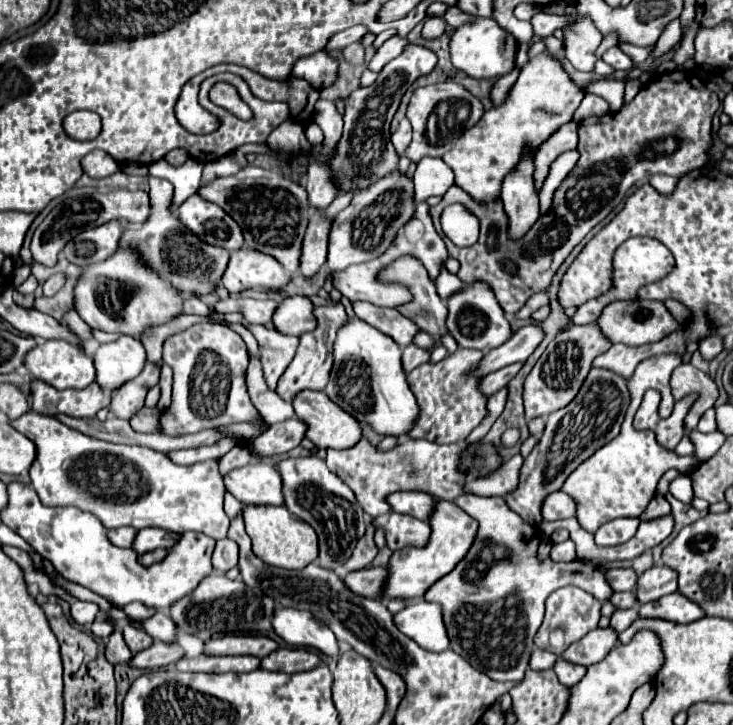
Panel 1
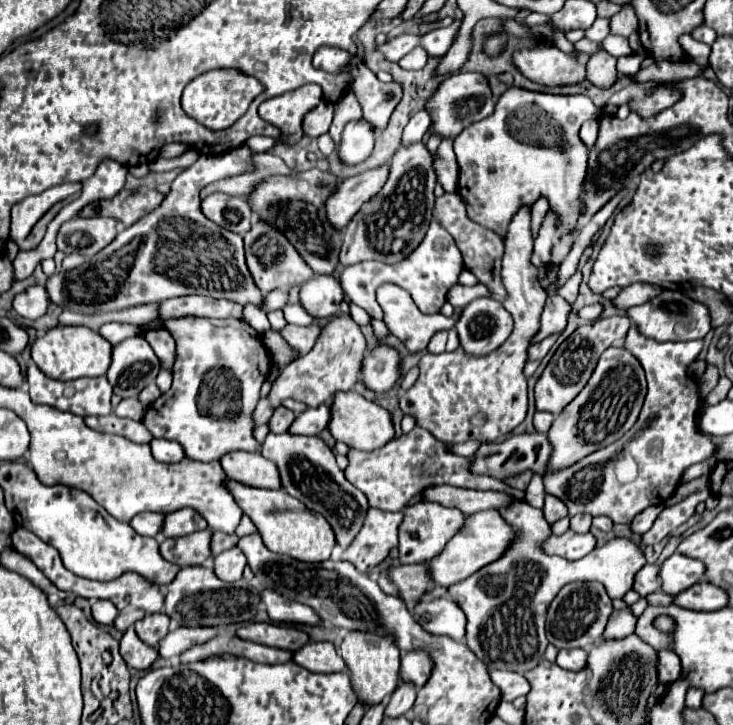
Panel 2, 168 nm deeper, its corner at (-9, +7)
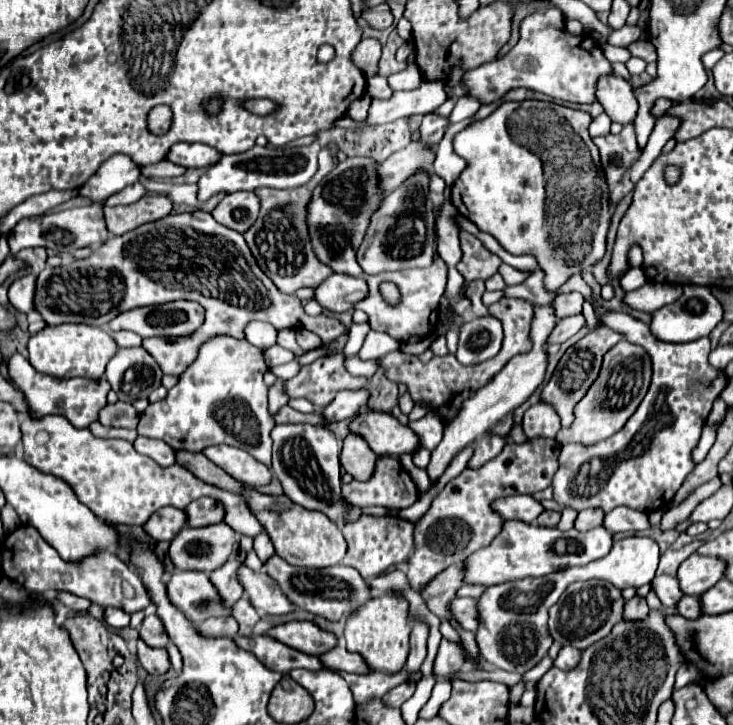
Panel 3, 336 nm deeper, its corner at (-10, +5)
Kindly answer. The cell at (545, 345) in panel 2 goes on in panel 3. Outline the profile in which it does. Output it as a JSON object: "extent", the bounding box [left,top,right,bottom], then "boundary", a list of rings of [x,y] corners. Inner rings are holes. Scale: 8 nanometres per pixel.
{"extent":[551,314,585,342],"boundary":[[[575,314],[575,316],[567,316],[567,318],[561,318],[555,326],[555,330],[551,332],[551,342],[565,342],[569,340],[573,334],[577,334],[581,328],[585,326],[585,316],[583,314]]]}

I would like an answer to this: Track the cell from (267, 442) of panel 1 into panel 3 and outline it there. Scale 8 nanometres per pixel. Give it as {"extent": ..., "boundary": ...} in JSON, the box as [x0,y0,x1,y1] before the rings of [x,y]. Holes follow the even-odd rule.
{"extent":[323,390,369,422],"boundary":[[[341,390],[335,400],[323,410],[323,416],[327,422],[337,422],[345,418],[353,418],[361,408],[365,408],[369,402],[369,390]]]}

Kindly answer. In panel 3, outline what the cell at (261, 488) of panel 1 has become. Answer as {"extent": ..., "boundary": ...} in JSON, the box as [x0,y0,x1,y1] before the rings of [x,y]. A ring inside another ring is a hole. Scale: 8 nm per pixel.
{"extent":[203,444,271,486],"boundary":[[[219,444],[219,446],[209,446],[207,450],[203,450],[203,454],[219,468],[223,468],[231,478],[243,484],[265,486],[271,482],[269,468],[263,466],[261,462],[255,462],[255,458],[251,458],[251,454],[247,454],[245,450]]]}

